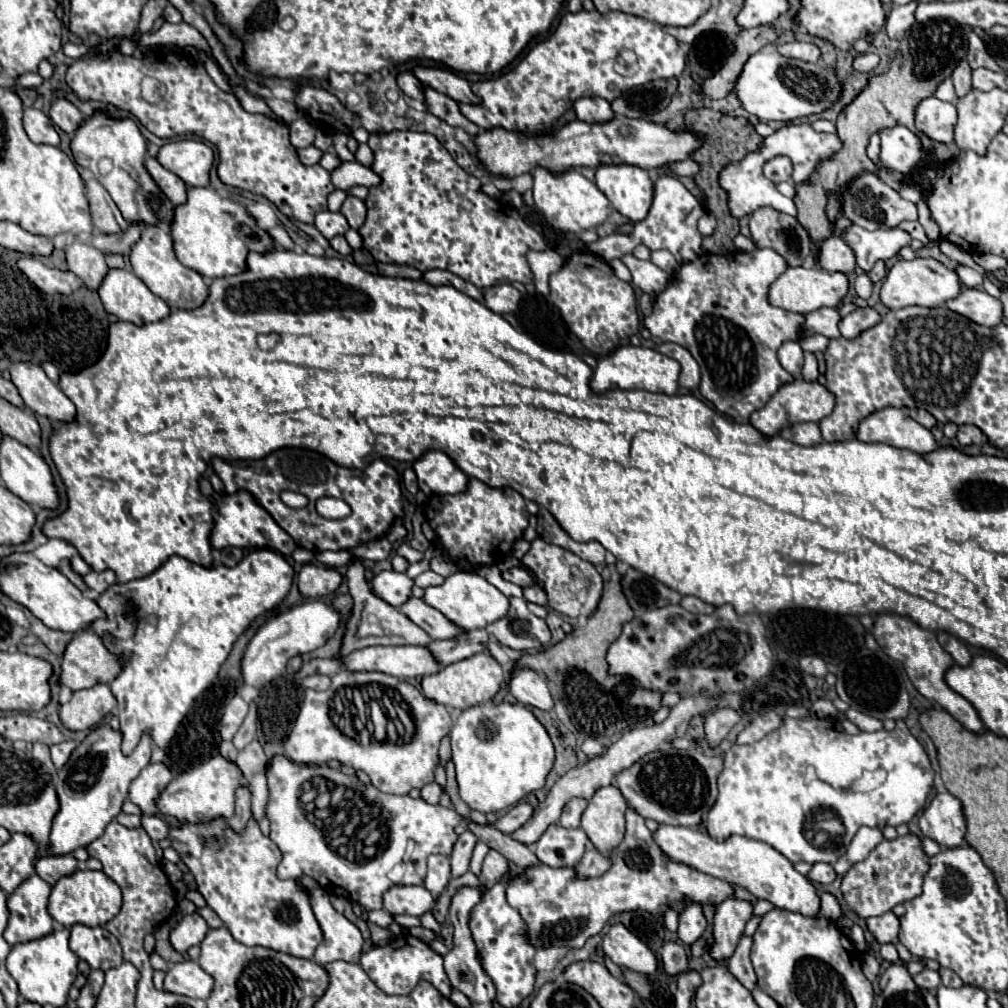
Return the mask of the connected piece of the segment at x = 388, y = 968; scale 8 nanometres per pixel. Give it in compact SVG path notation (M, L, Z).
M399 935L387 945L375 945L361 955L363 971L387 995L409 995L419 981L429 981L443 997L451 995L451 983L443 971L443 959L427 943L413 935Z

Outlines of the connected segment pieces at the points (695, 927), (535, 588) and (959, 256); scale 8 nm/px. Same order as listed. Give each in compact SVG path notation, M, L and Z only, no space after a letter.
M693 901L687 903L685 909L679 913L679 929L677 929L679 939L691 945L703 935L705 929L707 929L707 919L703 915L703 905Z
M531 577L531 579L533 579L533 585L529 585L529 587L523 589L523 597L525 597L527 601L533 601L533 603L537 603L537 605L547 607L547 595L545 595L545 591L537 585L537 579L535 579L535 577Z
M943 239L943 241L939 241L939 249L941 249L943 255L947 255L951 261L955 261L959 265L969 265L969 267L975 267L977 265L973 261L973 257L967 251L963 251L959 245L955 245L955 243L949 243L949 241Z

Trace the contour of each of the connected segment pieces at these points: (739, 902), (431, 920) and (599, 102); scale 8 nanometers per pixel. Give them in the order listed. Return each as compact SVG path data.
M725 899L715 909L713 919L713 945L709 949L711 957L725 961L737 947L737 941L743 935L745 923L751 919L753 905L745 899Z
M427 911L425 915L421 915L419 919L421 919L421 925L423 925L423 927L431 929L431 931L437 935L437 939L439 939L439 941L443 941L443 937L441 937L441 927L439 927L439 923L435 921L435 917L433 917L433 913L431 913L431 911Z
M581 97L581 99L577 99L577 103L573 103L573 109L575 109L577 119L587 121L587 123L601 123L601 121L609 121L613 117L609 101L605 101L605 99Z

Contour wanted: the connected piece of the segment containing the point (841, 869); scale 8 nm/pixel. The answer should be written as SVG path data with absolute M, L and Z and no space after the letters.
M861 827L857 831L857 835L853 837L851 845L847 847L847 853L843 857L837 859L837 863L833 865L837 875L845 875L845 871L849 871L849 867L853 867L853 863L859 863L861 859L865 859L865 855L869 851L873 851L873 847L877 847L877 843L883 841L883 835L879 829L871 829L871 827Z

